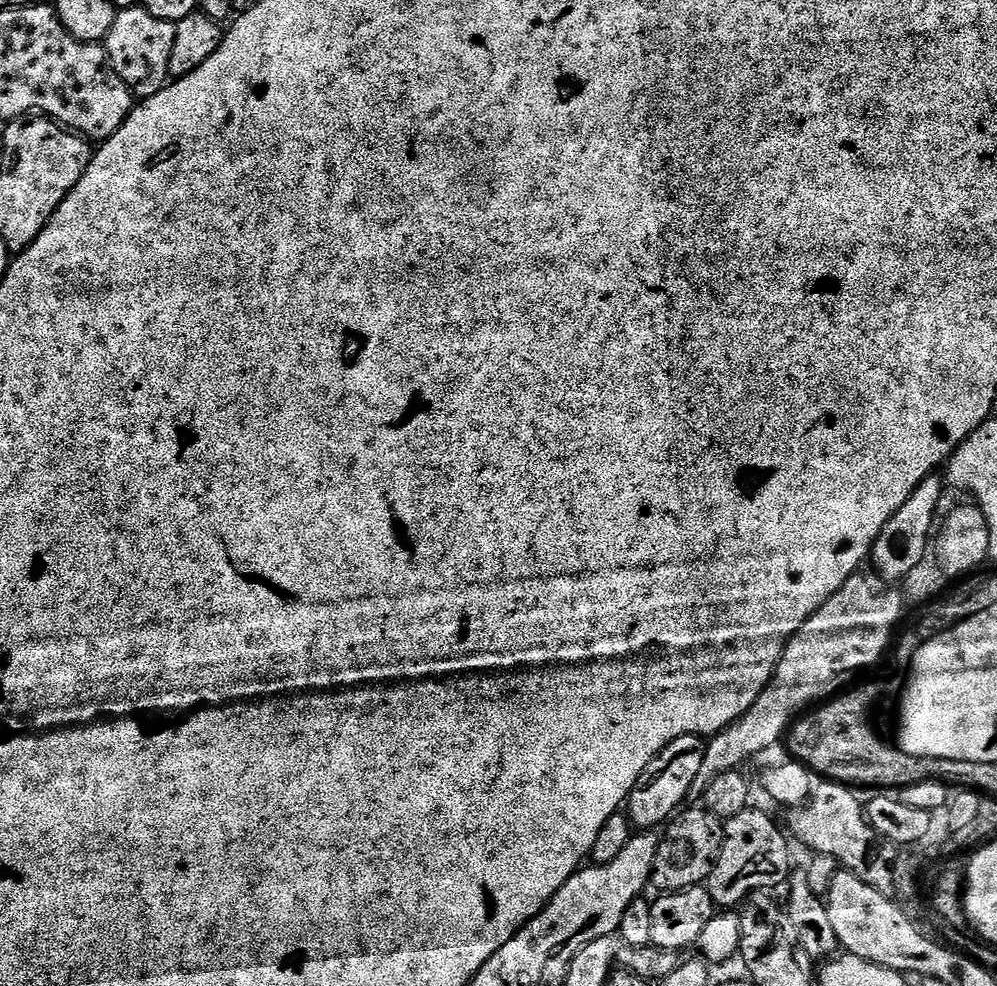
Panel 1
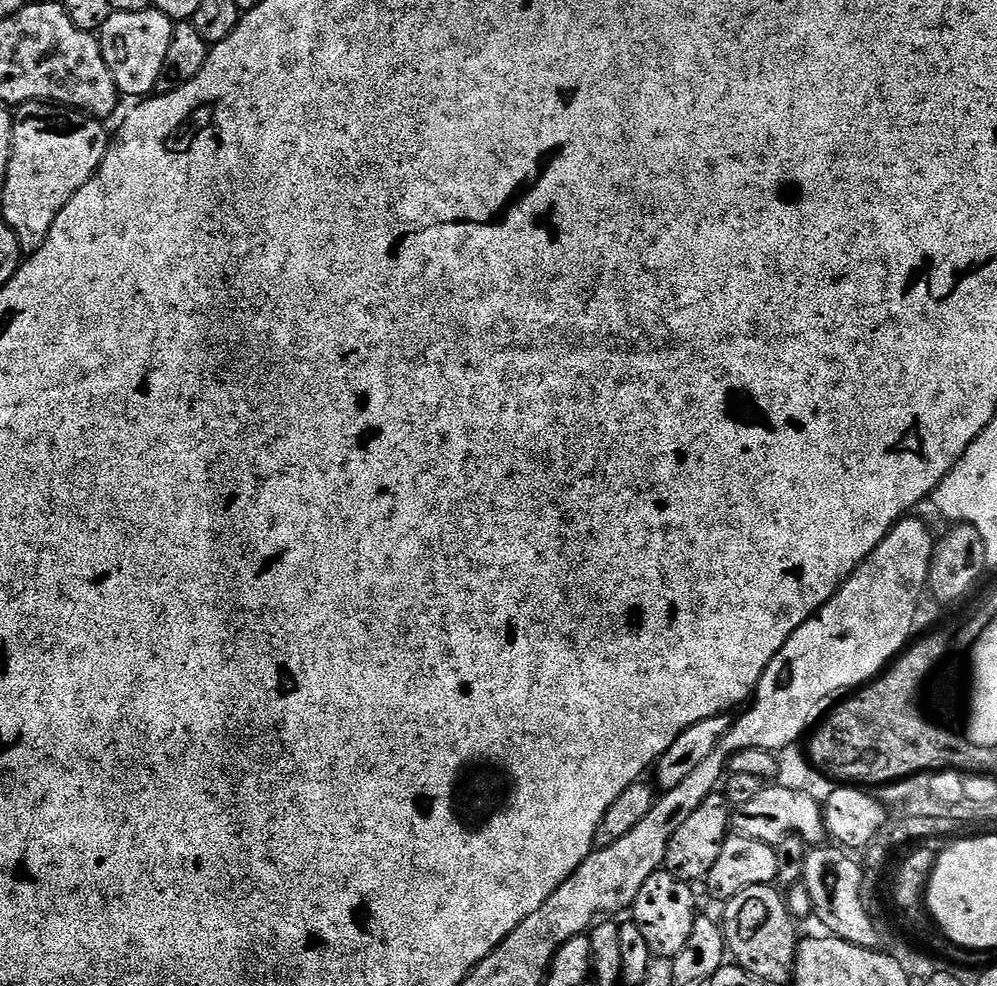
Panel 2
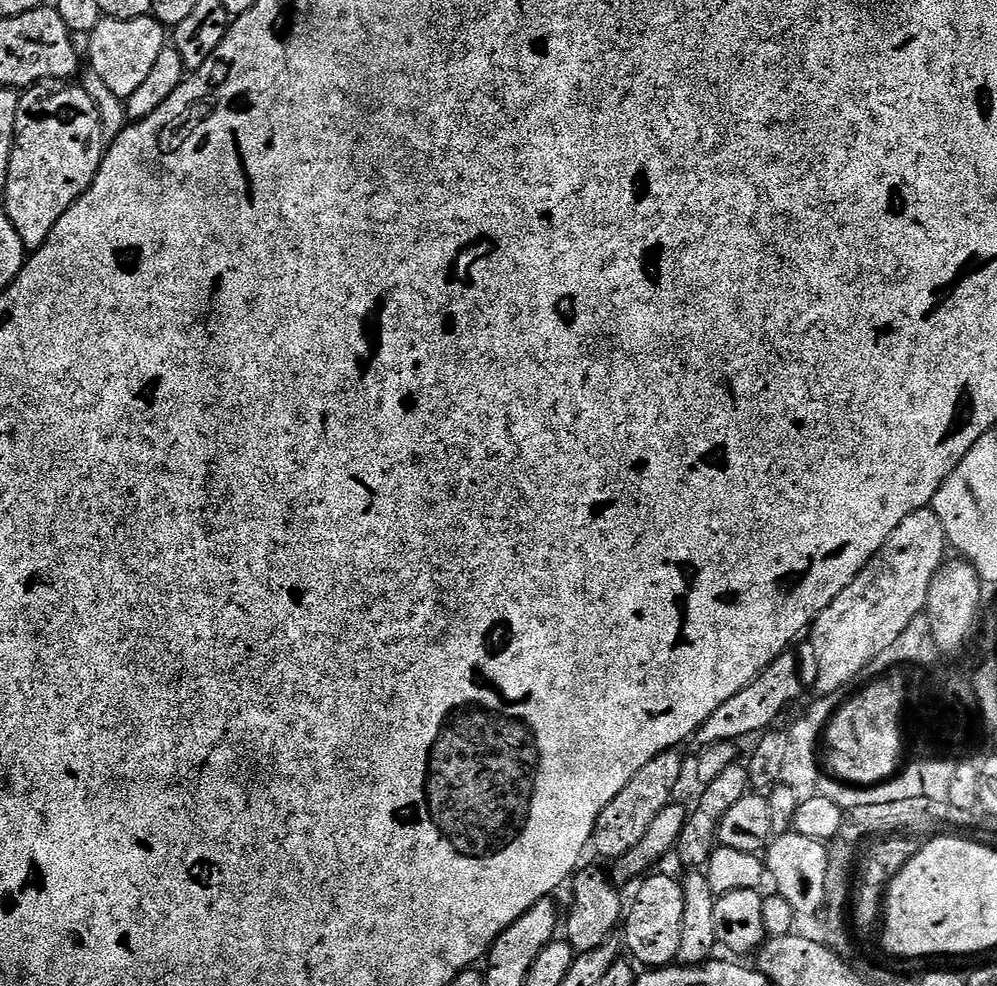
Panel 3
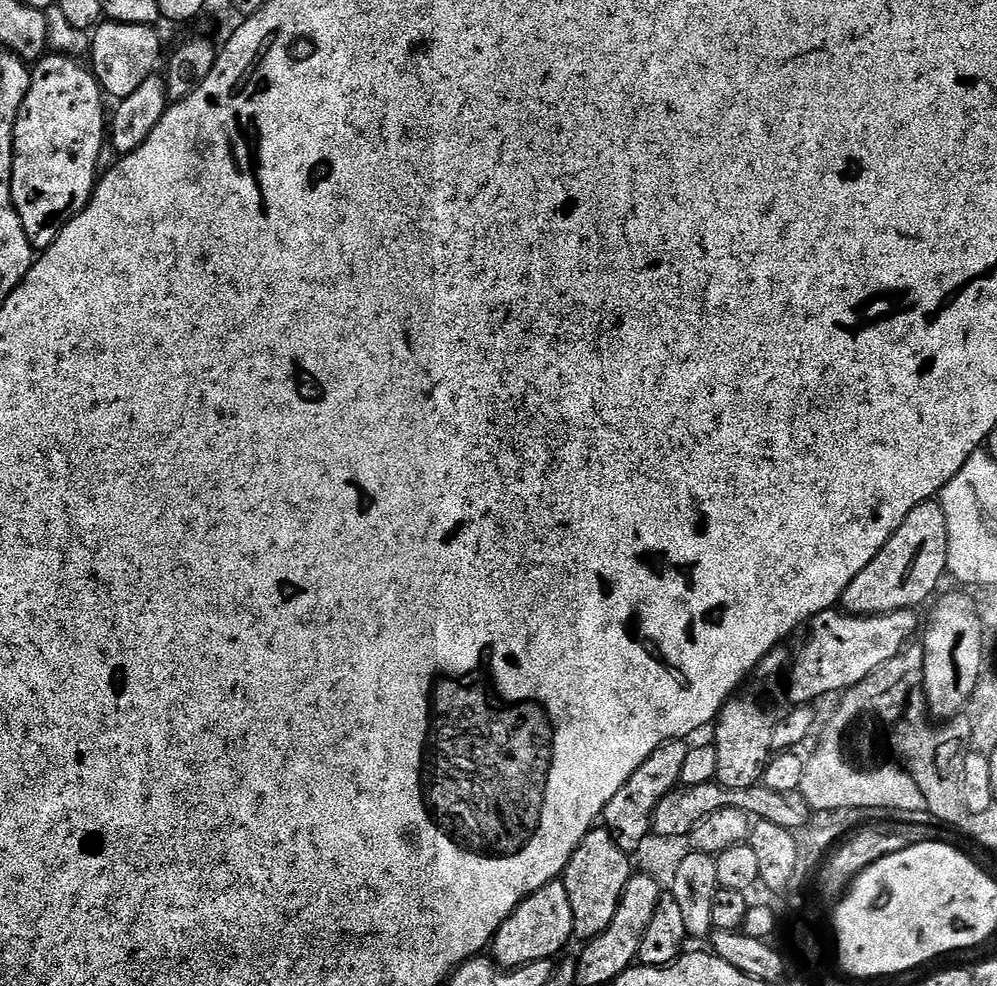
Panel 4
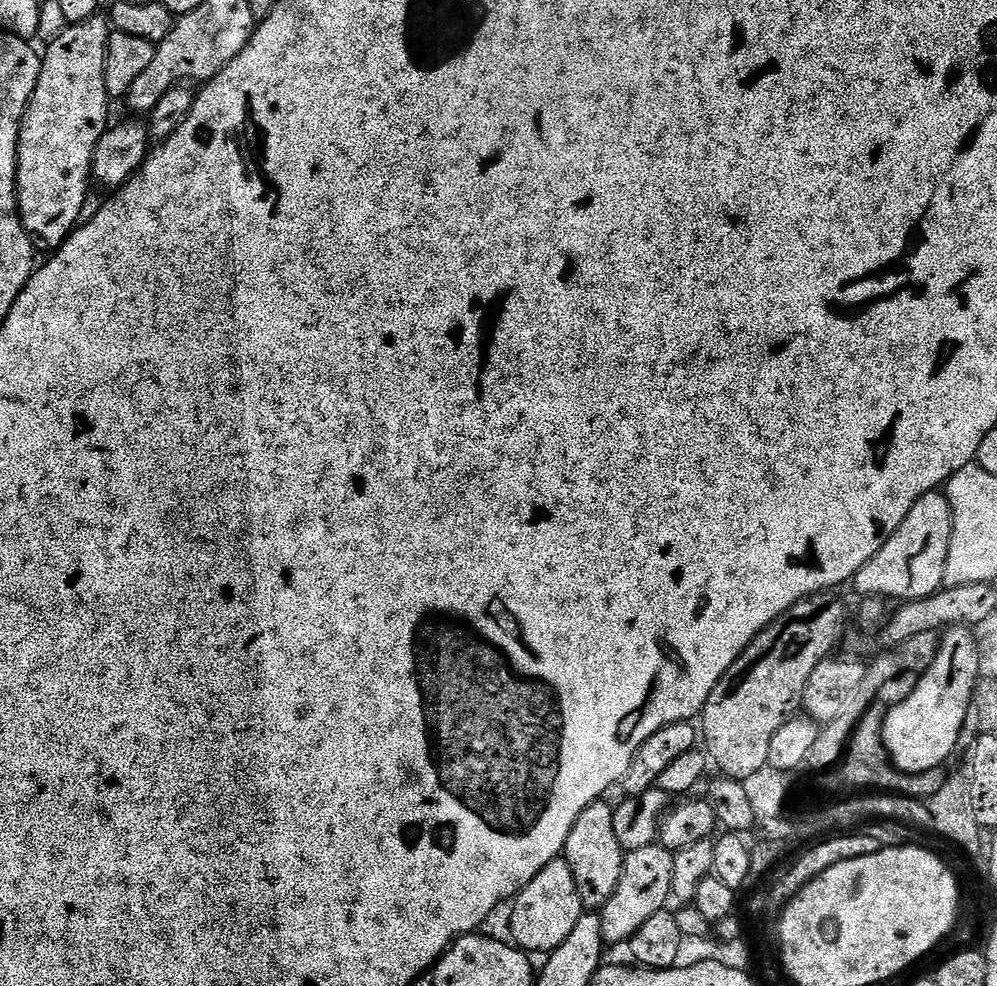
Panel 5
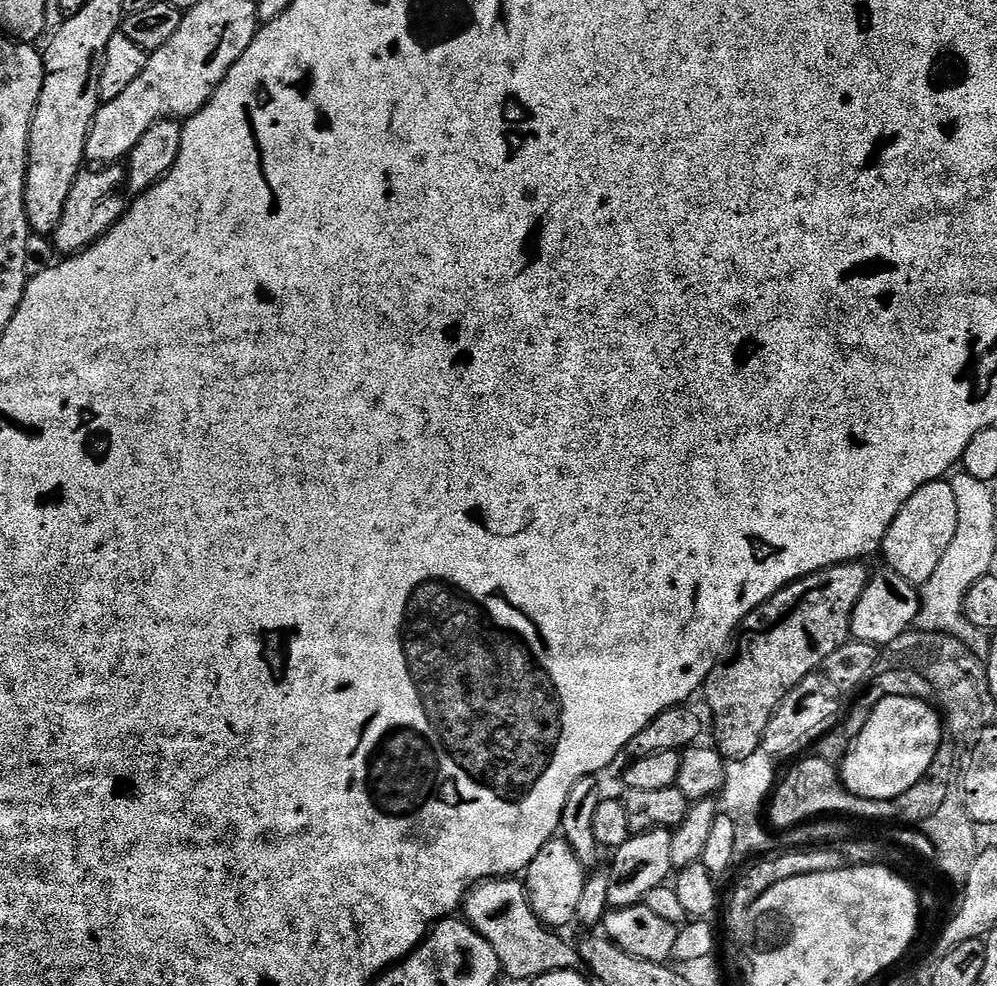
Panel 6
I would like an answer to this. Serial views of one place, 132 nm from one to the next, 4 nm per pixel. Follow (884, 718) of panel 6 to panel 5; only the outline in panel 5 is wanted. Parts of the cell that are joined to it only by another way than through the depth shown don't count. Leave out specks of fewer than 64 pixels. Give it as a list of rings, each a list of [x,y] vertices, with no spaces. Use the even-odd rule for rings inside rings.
[[[963,626],[949,627],[947,631],[940,636],[940,645],[936,651],[934,662],[925,672],[919,673],[919,678],[920,681],[914,690],[914,694],[910,694],[910,698],[906,698],[906,702],[898,702],[898,706],[889,708],[888,713],[886,714],[886,722],[884,723],[884,746],[888,751],[893,766],[900,772],[916,773],[920,771],[934,770],[935,768],[947,765],[947,760],[951,758],[952,751],[955,750],[956,743],[959,742],[960,735],[964,732],[964,723],[968,720],[968,711],[969,714],[973,711],[974,697],[978,687],[978,681],[980,679],[980,655],[978,654],[978,642],[976,641],[975,631]]]

